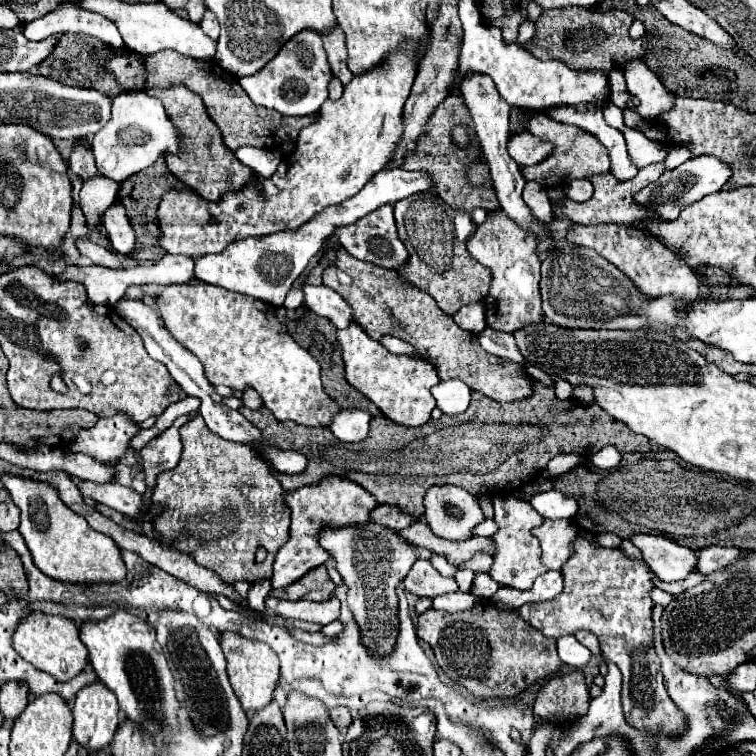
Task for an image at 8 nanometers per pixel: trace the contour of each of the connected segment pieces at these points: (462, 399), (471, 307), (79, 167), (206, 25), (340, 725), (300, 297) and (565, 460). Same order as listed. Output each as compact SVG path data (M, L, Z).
M445 380L439 382L433 390L431 390L437 408L447 414L447 416L455 416L467 410L469 406L469 394L471 390L467 388L467 384L459 382L459 380Z
M479 300L475 304L467 304L463 308L459 308L455 314L453 314L455 322L467 330L467 332L473 332L473 334L479 334L481 330L487 328L487 322L485 322L485 304Z
M79 140L79 144L75 144L75 148L71 150L69 168L71 168L73 174L81 176L83 180L97 174L95 160L93 160L93 154L91 154L91 144L87 144L87 140Z
M206 10L199 26L201 26L201 30L203 30L209 38L217 40L217 36L219 36L219 22L217 22L217 18L213 12Z
M338 707L329 711L331 720L342 734L346 734L352 717L345 707Z
M292 287L285 298L283 306L288 309L296 309L304 304L304 293L298 287Z
M563 454L563 456L557 456L557 458L553 458L553 460L547 464L545 474L551 476L551 478L555 478L555 476L559 476L559 474L569 472L582 461L582 457L577 454Z

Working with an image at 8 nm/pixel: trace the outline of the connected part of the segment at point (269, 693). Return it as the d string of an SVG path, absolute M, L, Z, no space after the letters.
M223 632L219 638L219 644L227 658L227 674L229 674L231 686L237 698L241 700L245 712L255 712L267 706L267 702L273 700L273 690L279 680L279 658L271 650L271 646L257 640L243 638L241 634L235 634L235 632Z

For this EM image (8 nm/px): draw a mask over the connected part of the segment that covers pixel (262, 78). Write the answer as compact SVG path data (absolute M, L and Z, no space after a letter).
M303 30L297 34L279 54L263 68L259 74L239 78L241 88L247 96L265 108L273 108L285 116L307 116L315 114L327 100L327 84L331 80L331 66L323 50L321 36L313 30Z

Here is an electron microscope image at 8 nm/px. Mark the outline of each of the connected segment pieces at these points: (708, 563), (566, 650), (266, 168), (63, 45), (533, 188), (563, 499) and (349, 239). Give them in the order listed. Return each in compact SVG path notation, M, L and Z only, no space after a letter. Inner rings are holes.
M707 546L707 548L697 550L695 556L697 556L695 572L697 574L711 574L711 572L731 564L739 556L739 550L737 548L723 548L723 546Z
M574 635L561 636L557 640L557 650L559 650L559 658L565 664L573 666L573 668L585 666L589 662L589 658L591 658L589 648L586 648L577 641Z
M241 146L235 156L239 158L241 164L249 166L255 174L261 174L261 176L271 176L279 162L281 162L281 152L273 152L273 150L267 150L267 148L253 148L253 146Z
M67 32L55 46L51 58L47 58L47 62L39 64L39 74L45 78L53 78L57 82L63 82L67 86L79 86L79 88L93 88L99 90L101 94L107 96L117 96L121 92L125 92L125 88L115 80L115 76L103 66L109 56L119 56L125 54L125 48L113 48L107 46L105 42L101 42L99 38L87 36L87 34L73 34Z
M527 182L525 184L523 202L529 206L535 220L551 222L551 204L549 204L547 192L537 182Z
M549 490L549 492L533 496L531 506L543 518L551 520L568 519L568 516L574 516L578 510L577 500L561 494L559 490Z
M385 204L385 206L377 208L375 212L367 214L365 218L361 218L359 222L349 224L349 226L343 226L343 228L337 228L335 230L335 236L339 236L339 244L353 258L359 258L359 260L365 260L365 262L373 262L373 264L377 264L381 268L399 272L407 264L407 256L409 254L407 254L407 248L403 246L403 242L397 236L395 218L393 218L391 212L393 212L393 206Z

